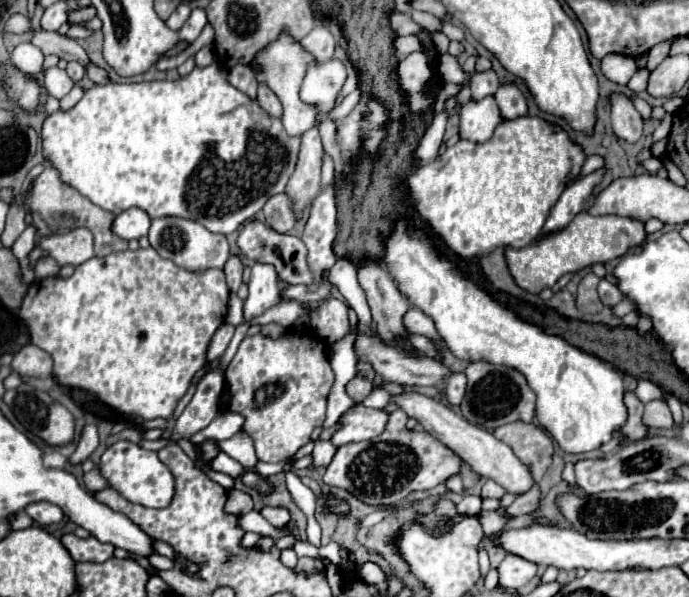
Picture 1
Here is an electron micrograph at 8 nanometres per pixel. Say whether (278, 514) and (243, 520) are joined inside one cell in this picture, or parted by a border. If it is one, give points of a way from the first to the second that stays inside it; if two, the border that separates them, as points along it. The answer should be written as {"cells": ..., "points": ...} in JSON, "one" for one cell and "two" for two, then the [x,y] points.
{"cells":"two","points":[[259,512],[259,514],[262,515],[262,517],[265,517],[266,520],[275,527],[284,526],[285,523],[288,521]]}

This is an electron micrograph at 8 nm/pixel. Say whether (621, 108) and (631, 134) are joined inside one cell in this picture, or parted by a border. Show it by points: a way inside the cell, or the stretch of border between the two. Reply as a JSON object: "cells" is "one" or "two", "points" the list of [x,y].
{"cells":"one","points":[[627,121]]}

